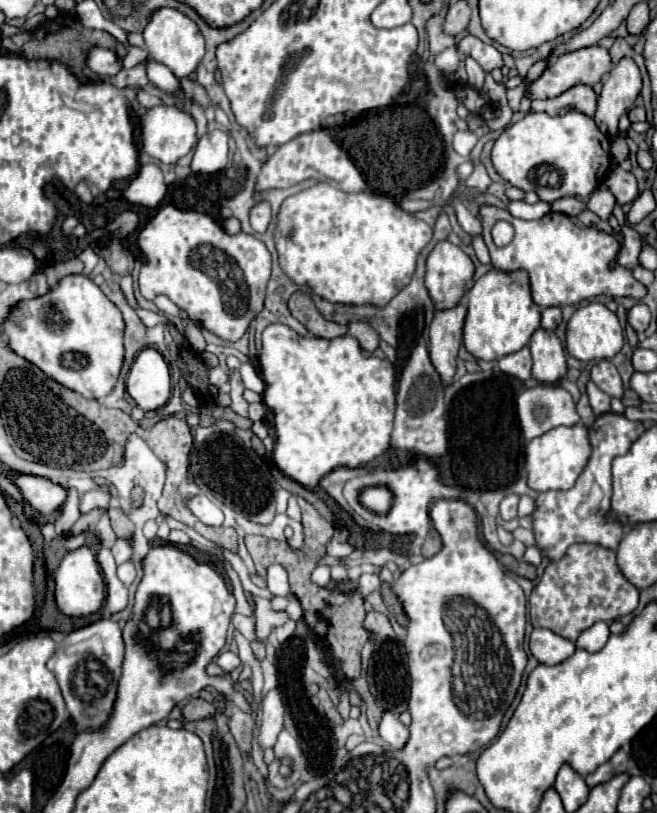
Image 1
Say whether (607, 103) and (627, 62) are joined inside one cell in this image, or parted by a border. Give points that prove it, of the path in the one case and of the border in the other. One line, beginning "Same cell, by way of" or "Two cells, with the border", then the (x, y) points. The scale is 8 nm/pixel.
Same cell, by way of (615, 94)

